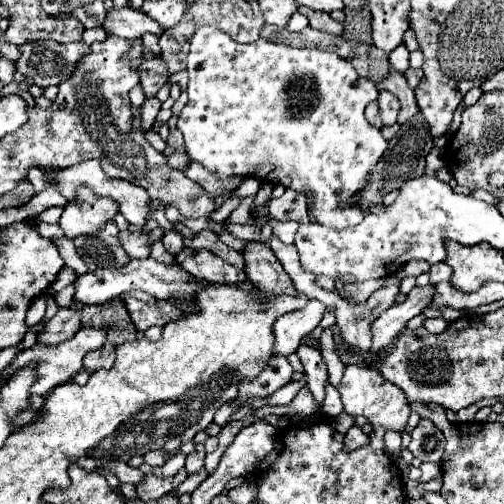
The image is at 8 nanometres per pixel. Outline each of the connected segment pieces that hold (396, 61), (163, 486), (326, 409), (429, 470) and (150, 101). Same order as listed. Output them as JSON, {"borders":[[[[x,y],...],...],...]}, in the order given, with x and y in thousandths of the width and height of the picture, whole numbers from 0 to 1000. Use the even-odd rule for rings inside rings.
{"borders":[[[[792,87],[776,107],[772,107],[772,123],[776,123],[776,131],[784,135],[784,139],[792,139],[792,143],[804,143],[808,135],[812,135],[812,99],[808,99],[808,91],[804,87]]],[[[359,933],[347,948],[339,948],[339,952],[319,952],[319,948],[312,948],[312,944],[288,944],[284,952],[280,952],[280,960],[272,960],[272,988],[276,992],[284,992],[284,996],[296,996],[296,992],[312,992],[312,988],[319,988],[323,980],[331,980],[335,972],[347,972],[347,964],[355,960],[355,952],[363,956],[371,944],[367,944],[367,933]]],[[[649,762],[645,774],[649,774],[649,786],[645,786],[645,798],[637,806],[637,817],[649,821],[649,825],[657,825],[657,829],[665,829],[665,825],[673,825],[681,817],[681,802],[677,802],[673,778],[657,762]]],[[[841,917],[833,925],[837,942],[831,956],[849,956],[875,942],[875,923],[871,919]]],[[[292,194],[280,210],[280,250],[296,258],[312,234],[312,222],[319,218],[319,202],[312,194]]]]}

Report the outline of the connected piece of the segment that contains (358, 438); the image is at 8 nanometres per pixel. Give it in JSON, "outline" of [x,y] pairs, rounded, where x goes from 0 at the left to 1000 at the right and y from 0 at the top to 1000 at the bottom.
{"outline":[[[700,845],[688,853],[688,861],[681,865],[681,885],[685,893],[704,893],[712,885],[724,885],[728,881],[728,865],[716,857],[716,849]]]}

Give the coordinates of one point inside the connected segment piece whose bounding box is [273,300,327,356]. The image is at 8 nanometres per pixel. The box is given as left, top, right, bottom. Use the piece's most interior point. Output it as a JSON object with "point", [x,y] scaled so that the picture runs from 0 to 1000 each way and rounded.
{"point":[573,653]}

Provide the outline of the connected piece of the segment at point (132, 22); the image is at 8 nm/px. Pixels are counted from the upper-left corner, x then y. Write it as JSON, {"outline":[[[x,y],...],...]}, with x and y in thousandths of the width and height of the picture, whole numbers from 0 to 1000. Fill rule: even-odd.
{"outline":[[[224,16],[212,20],[208,44],[204,44],[208,63],[216,67],[232,67],[244,75],[272,75],[284,71],[288,63],[304,63],[304,67],[319,67],[319,52],[304,48],[304,40],[296,32],[288,32],[280,20],[264,20],[264,16]]]}

